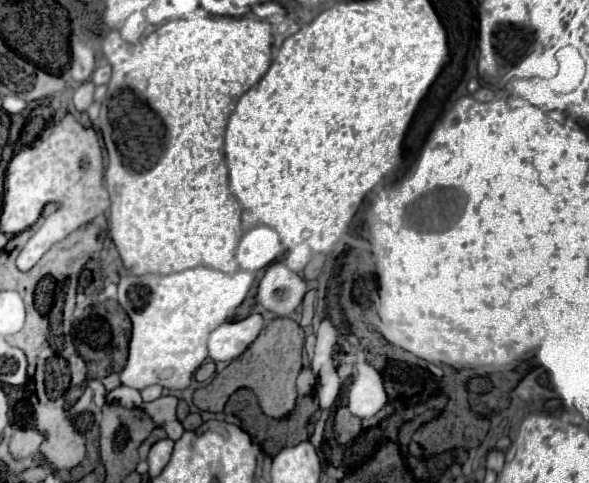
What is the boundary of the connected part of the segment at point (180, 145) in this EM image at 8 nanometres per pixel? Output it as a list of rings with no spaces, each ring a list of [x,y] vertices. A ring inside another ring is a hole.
[[[221,16],[181,18],[181,20],[165,22],[155,32],[151,32],[147,38],[143,38],[141,42],[133,46],[127,46],[119,38],[117,32],[111,32],[105,42],[105,56],[113,68],[113,74],[109,80],[107,94],[101,102],[99,128],[103,132],[107,154],[109,154],[105,184],[111,196],[111,214],[109,214],[111,238],[123,260],[123,266],[135,276],[171,274],[171,272],[181,272],[199,264],[227,272],[231,264],[235,262],[235,248],[241,240],[243,230],[241,230],[241,206],[229,190],[229,174],[227,174],[227,164],[225,164],[225,154],[223,154],[223,136],[225,136],[227,120],[237,106],[237,100],[263,78],[263,74],[267,72],[271,64],[271,24],[267,20],[249,18],[249,16],[247,18],[221,18]]]

